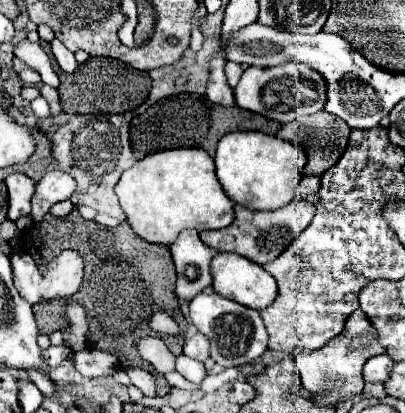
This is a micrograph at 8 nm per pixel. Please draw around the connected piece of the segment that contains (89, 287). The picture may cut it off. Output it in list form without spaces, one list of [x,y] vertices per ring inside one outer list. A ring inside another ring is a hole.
[[[76,208],[66,218],[46,214],[40,232],[32,228],[24,234],[24,252],[28,252],[36,262],[52,260],[68,248],[76,248],[84,260],[82,286],[70,300],[84,304],[90,316],[88,344],[92,348],[112,352],[118,358],[120,368],[142,364],[136,344],[144,336],[156,336],[156,332],[148,328],[156,310],[166,310],[178,322],[182,334],[186,332],[186,318],[182,316],[178,298],[174,296],[176,270],[166,246],[142,240],[126,222],[116,228],[106,228],[84,220]]]

